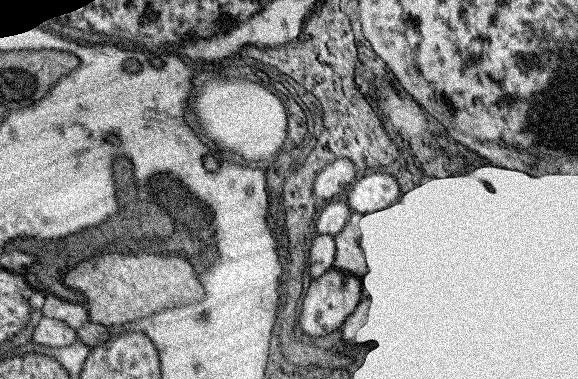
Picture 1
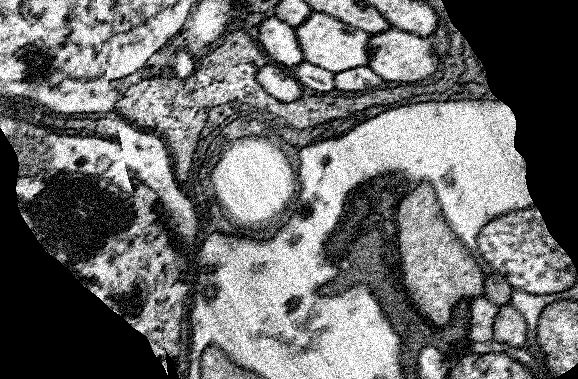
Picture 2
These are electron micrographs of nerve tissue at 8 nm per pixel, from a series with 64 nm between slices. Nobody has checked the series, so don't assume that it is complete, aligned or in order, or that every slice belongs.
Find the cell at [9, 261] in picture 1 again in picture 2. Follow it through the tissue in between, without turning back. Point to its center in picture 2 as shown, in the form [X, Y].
[432, 366]

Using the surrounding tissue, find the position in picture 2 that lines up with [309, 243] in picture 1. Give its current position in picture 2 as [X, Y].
[353, 95]

